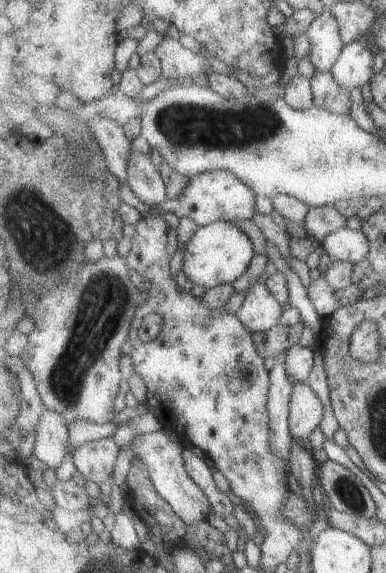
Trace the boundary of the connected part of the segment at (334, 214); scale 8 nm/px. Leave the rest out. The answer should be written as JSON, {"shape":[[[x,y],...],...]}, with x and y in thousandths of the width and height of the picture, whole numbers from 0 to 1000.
{"shape":[[[834,358],[803,361],[782,394],[798,408],[837,421],[858,405],[896,396],[896,382],[865,358]]]}

